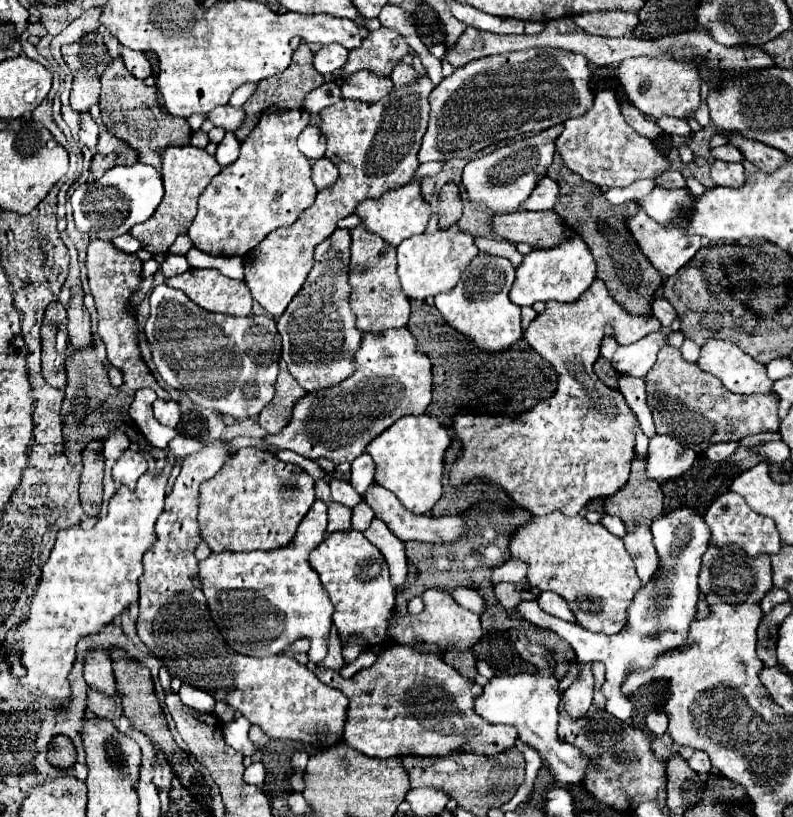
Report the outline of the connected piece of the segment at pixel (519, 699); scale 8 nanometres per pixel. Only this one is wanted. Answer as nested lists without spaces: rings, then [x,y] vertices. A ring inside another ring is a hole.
[[[537,672],[533,674],[517,674],[517,676],[493,676],[483,688],[483,694],[473,700],[475,712],[487,720],[489,724],[509,724],[519,732],[521,746],[533,748],[543,764],[553,772],[559,784],[579,784],[585,776],[585,768],[589,764],[587,756],[583,756],[571,744],[561,744],[557,738],[557,706],[559,694],[555,692],[557,678],[553,672]]]

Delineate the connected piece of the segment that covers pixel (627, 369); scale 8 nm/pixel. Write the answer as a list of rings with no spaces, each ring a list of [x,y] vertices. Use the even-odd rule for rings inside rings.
[[[661,328],[639,340],[639,346],[621,346],[613,356],[613,366],[629,376],[645,376],[655,364],[657,352],[665,346],[667,332],[669,328]]]

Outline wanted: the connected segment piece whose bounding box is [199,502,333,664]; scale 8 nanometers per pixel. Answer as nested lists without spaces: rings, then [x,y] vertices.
[[[315,502],[303,522],[299,524],[291,546],[287,548],[275,548],[275,550],[251,550],[251,552],[211,552],[209,558],[199,562],[199,582],[201,590],[207,598],[209,612],[221,630],[227,644],[247,656],[271,656],[281,654],[289,644],[293,644],[297,638],[307,638],[311,642],[309,648],[309,662],[319,664],[327,656],[327,640],[331,630],[331,616],[333,616],[333,604],[329,602],[329,594],[323,588],[317,572],[307,564],[307,554],[311,548],[315,548],[327,532],[327,504]]]

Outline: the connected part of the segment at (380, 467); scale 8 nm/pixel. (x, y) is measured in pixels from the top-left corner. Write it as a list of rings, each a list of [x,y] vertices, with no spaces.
[[[403,416],[403,420],[397,420],[391,428],[387,428],[387,432],[367,446],[367,452],[375,460],[375,482],[391,490],[407,510],[415,514],[429,512],[441,498],[443,452],[449,442],[451,438],[447,428],[433,416]]]

